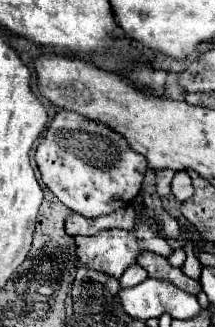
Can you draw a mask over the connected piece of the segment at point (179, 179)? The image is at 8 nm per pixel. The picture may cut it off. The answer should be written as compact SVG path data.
M178 171L172 179L172 193L178 201L186 201L192 197L192 181L186 171Z

